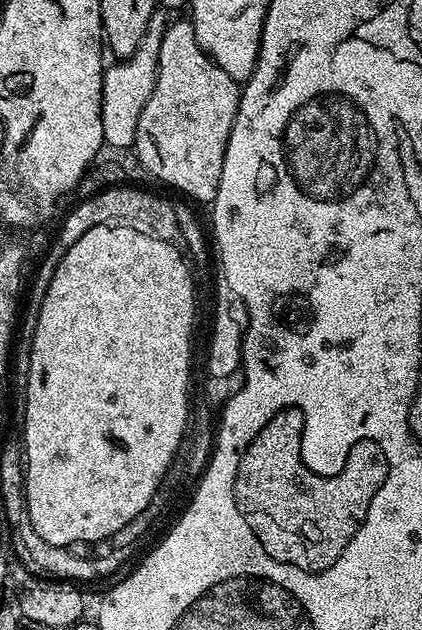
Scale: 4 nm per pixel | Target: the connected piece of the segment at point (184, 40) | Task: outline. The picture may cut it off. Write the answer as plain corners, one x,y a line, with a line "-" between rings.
172,19
161,40
157,82
141,118
133,145
134,155
143,164
143,172
152,172
163,184
210,205
221,182
225,146
237,118
240,81
229,78
225,70
211,60
195,37
190,19

